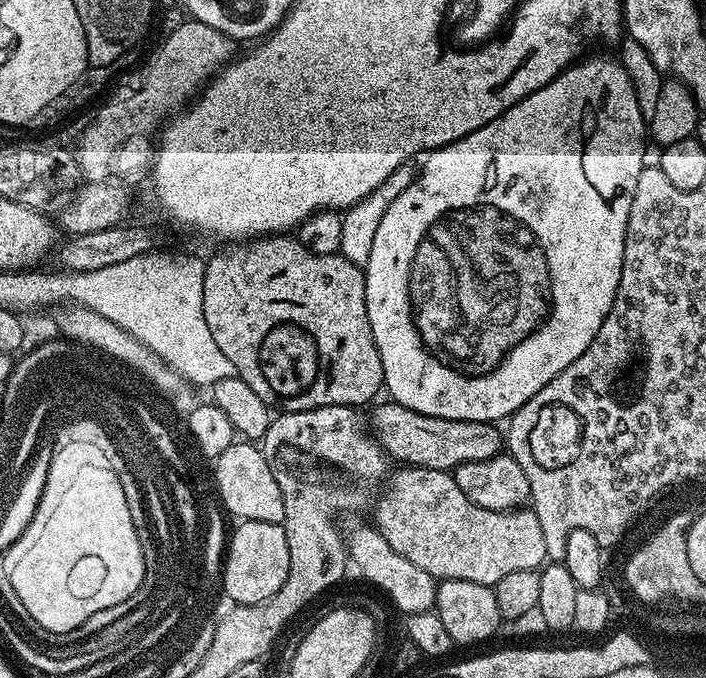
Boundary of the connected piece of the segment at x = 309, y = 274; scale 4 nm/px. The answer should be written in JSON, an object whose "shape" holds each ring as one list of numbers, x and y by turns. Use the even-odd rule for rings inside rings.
{"shape":[[292,234,261,236,243,242,232,242,221,248,224,248,221,252,207,257,204,265,202,307,211,337,214,338,215,345,234,364,235,375,240,376,242,382,246,382,246,386,250,386,250,390,254,390,254,394,262,398,262,402,280,412,301,412,322,406,364,406,360,404,368,403,371,405,377,399,375,396,384,388,384,375,382,358,378,358,378,346,374,346,374,334,370,330,370,318,366,318,366,282,363,267,339,254,334,256,314,254,306,250,306,246,302,246,302,242]]}

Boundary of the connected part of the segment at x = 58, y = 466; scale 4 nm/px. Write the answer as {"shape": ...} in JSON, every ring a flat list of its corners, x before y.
{"shape":[[72,445,55,455,46,474,45,486,40,491,36,512,24,532,2,553,7,559,12,592,24,596,28,612,45,624,44,632,69,632,72,624,80,624,88,612,103,610,107,604,124,600,128,592,135,592,143,582,143,550,137,532,137,521,132,521,132,508,124,493,124,484,112,469,103,447,92,452,91,446]]}

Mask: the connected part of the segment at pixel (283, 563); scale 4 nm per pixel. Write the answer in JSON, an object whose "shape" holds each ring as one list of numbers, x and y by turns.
{"shape":[[241,520,231,529,223,557,223,595,232,599,233,605,266,602,290,574,290,546,286,546,283,524]]}

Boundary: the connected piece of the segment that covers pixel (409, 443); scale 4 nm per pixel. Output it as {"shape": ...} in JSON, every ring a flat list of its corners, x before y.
{"shape":[[377,403,371,409,370,432,385,453,393,461,400,460,396,462,401,465,452,472,466,462,482,462,499,456,505,447,505,437,501,429,500,432,496,429,499,427,495,423,430,418,430,414,418,414,414,410,406,410,406,406,401,404,387,403]]}

